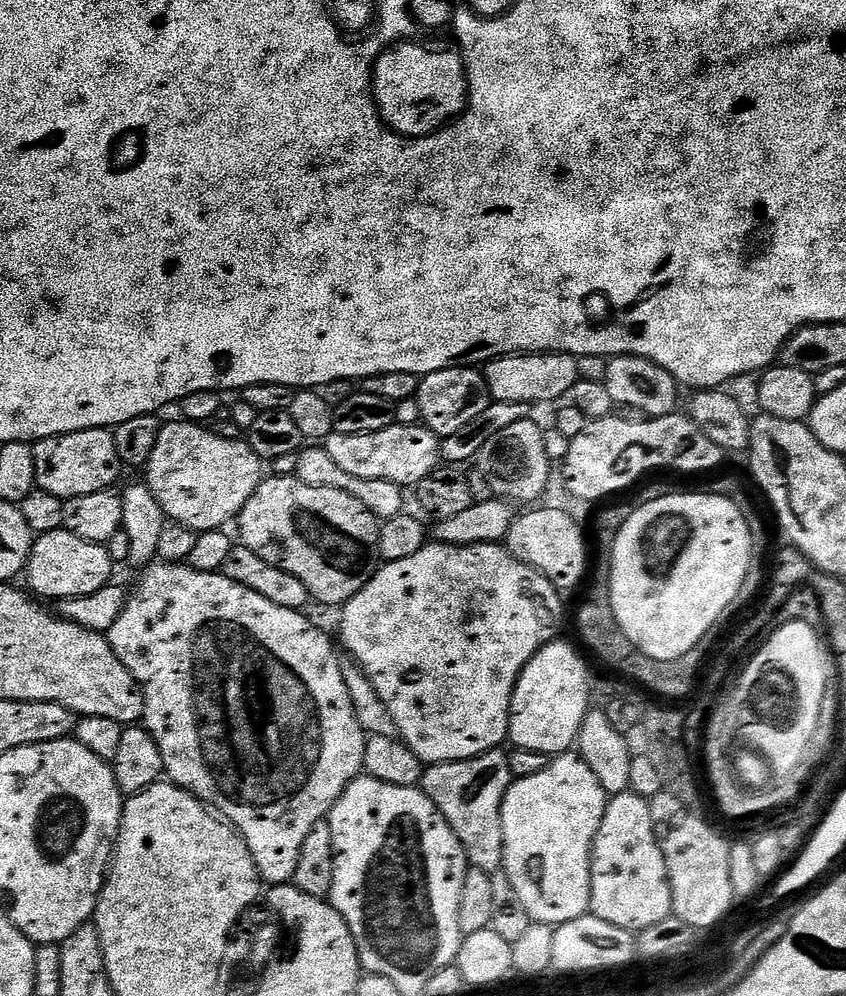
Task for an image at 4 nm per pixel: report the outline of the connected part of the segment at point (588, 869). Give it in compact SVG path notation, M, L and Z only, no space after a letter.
M561 754L551 762L545 763L541 772L532 772L529 776L517 779L509 788L504 805L502 806L502 834L504 835L504 862L502 872L505 872L507 883L511 884L512 889L518 894L518 898L522 898L522 906L526 906L526 910L530 913L533 921L537 924L550 924L559 926L562 924L570 924L579 921L583 912L587 913L592 906L592 844L596 841L598 834L598 826L602 826L602 818L604 811L610 799L605 792L602 782L598 782L598 778L594 778L594 770L590 770L590 766L586 766L586 762L579 754Z

